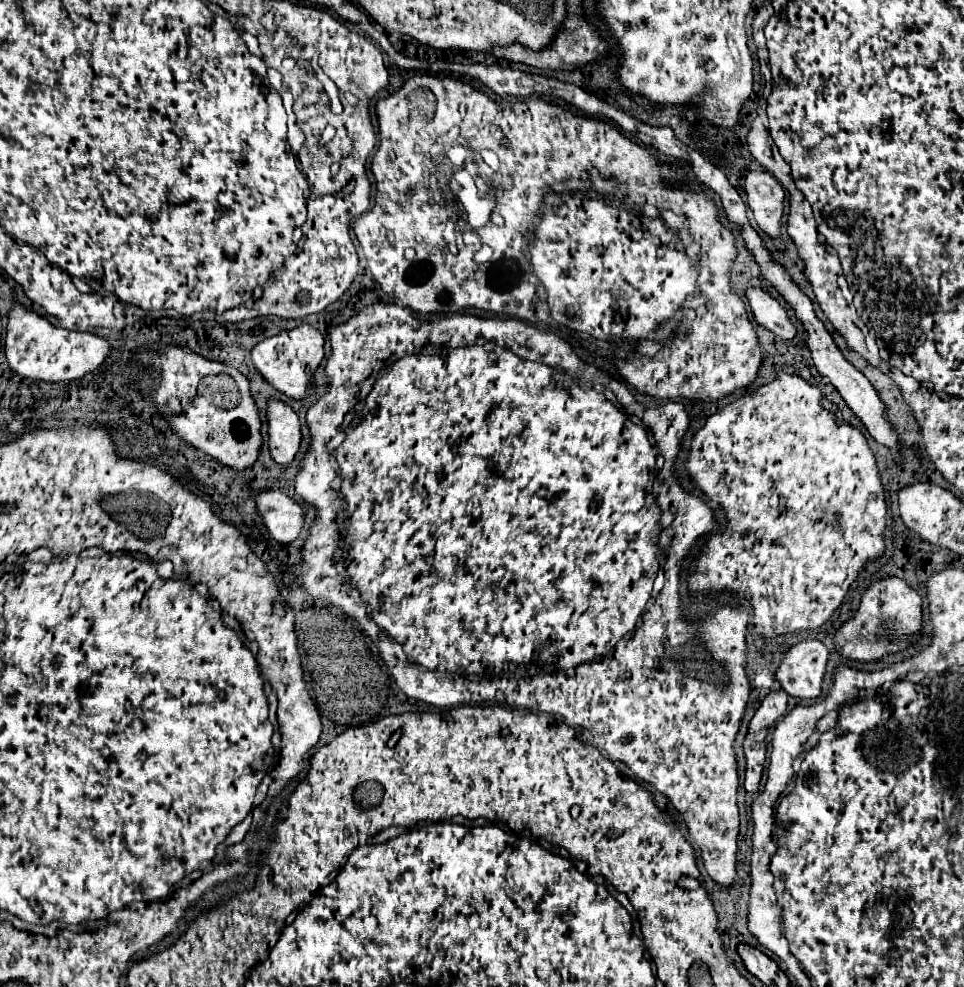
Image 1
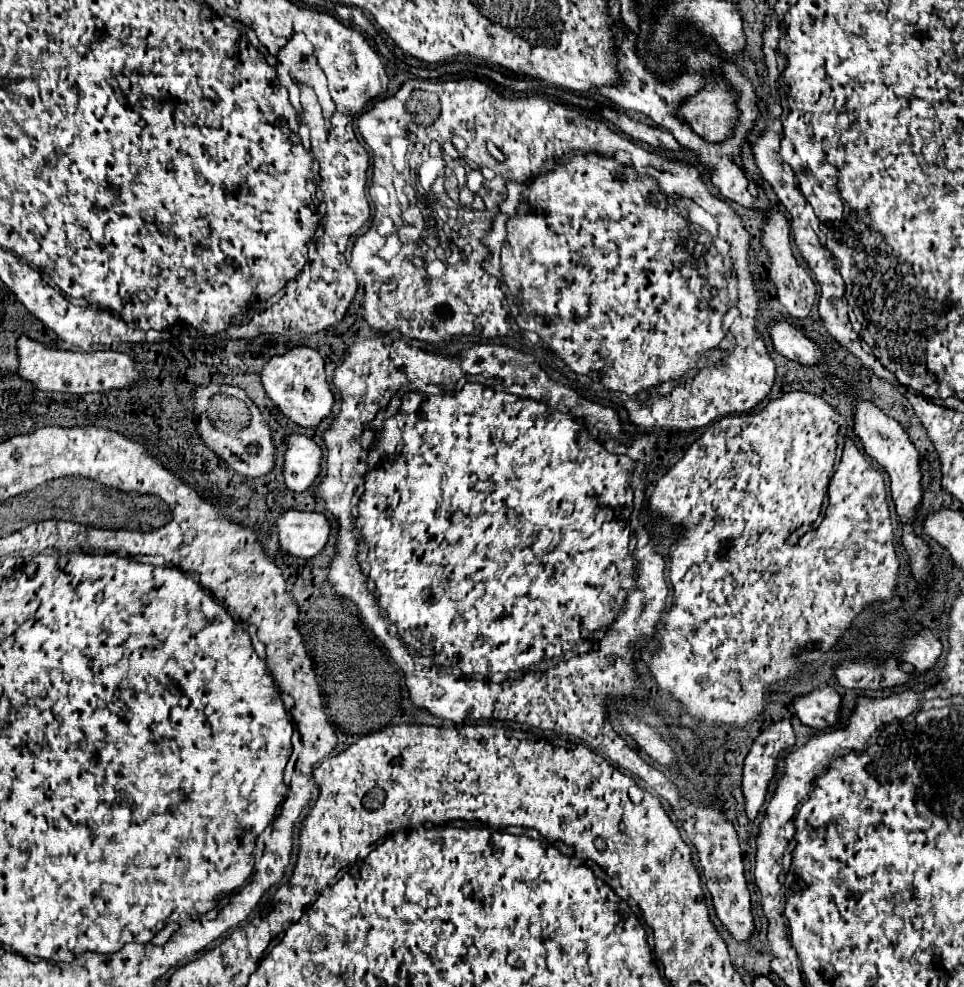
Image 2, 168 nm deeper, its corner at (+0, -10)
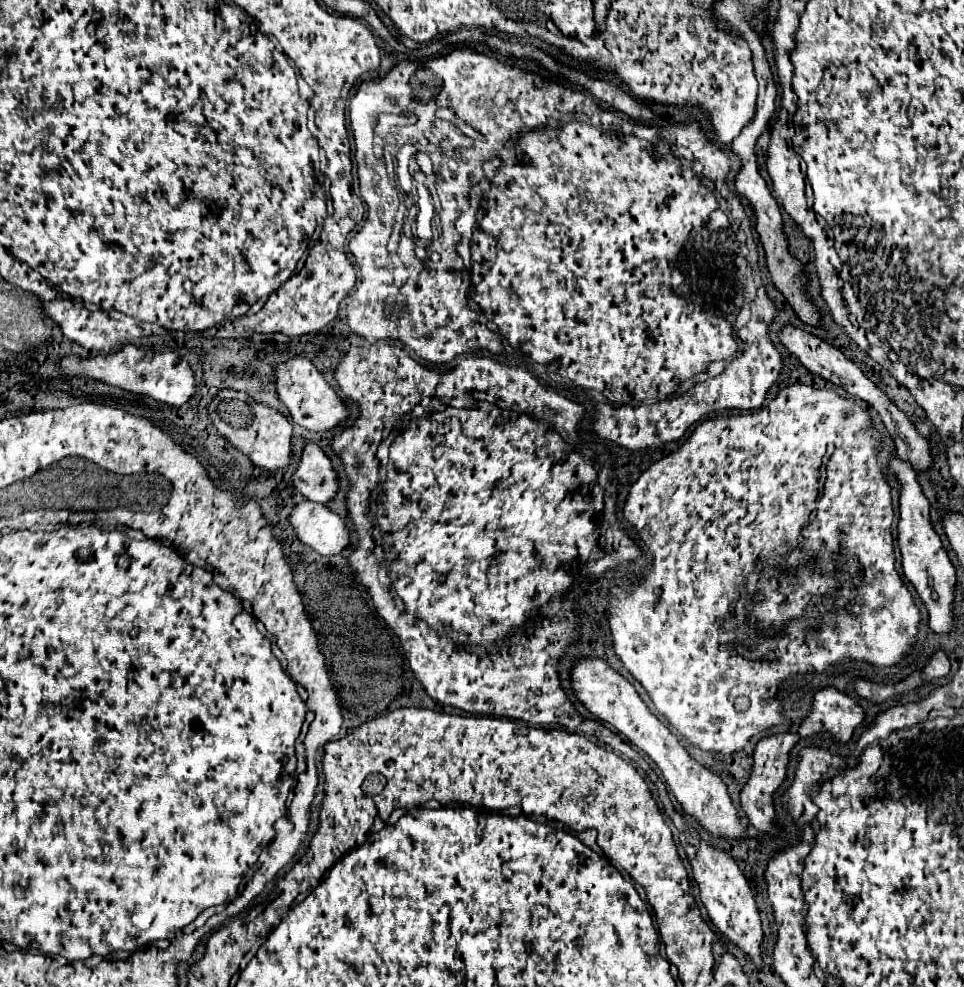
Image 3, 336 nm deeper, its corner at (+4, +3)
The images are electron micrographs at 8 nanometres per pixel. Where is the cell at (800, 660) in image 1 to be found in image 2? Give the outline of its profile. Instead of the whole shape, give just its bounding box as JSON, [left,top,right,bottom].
[792,686,840,728]

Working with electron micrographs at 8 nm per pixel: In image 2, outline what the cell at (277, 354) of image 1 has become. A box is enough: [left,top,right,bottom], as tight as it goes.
[260,346,334,428]

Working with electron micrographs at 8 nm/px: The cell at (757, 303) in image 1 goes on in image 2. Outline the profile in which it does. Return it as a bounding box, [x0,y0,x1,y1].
[768,320,822,364]

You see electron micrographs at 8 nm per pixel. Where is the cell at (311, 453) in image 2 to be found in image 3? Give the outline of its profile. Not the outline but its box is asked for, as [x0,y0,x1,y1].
[294,443,338,505]

